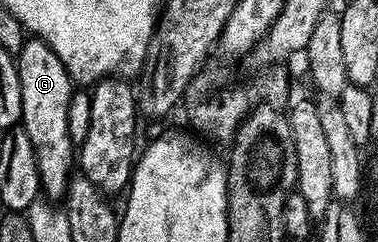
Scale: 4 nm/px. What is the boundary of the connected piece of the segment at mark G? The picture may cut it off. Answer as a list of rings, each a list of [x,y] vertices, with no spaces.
[[[37,38],[26,39],[24,46],[16,54],[16,63],[22,99],[20,126],[28,134],[32,150],[36,154],[41,191],[50,198],[65,197],[72,175],[70,167],[75,167],[76,164],[76,145],[68,134],[68,102],[72,95],[70,75],[64,62],[56,58],[56,50],[52,50],[48,42]]]

